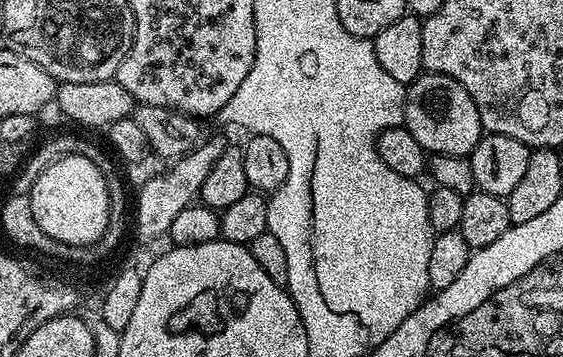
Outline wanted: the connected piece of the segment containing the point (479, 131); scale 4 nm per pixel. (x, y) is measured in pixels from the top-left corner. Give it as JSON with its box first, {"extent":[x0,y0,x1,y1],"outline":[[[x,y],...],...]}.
{"extent":[403,71,485,157],"outline":[[[424,71],[413,83],[406,85],[403,124],[428,154],[437,156],[470,157],[477,142],[485,135],[477,106],[473,98],[469,98],[465,86],[445,74],[429,71]]]}

